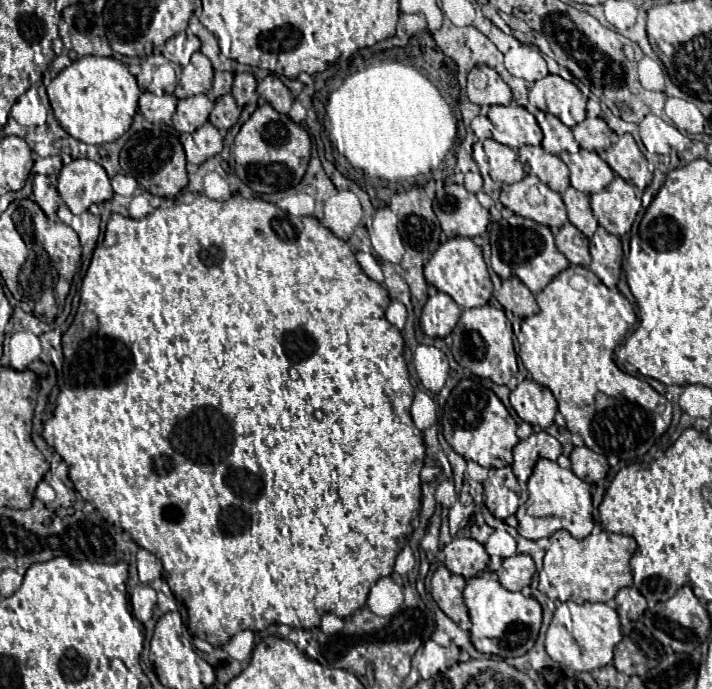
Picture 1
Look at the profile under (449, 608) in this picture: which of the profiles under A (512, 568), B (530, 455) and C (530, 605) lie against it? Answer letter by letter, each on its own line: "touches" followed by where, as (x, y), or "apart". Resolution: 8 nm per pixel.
A: apart
B: apart
C: touches (465, 602)

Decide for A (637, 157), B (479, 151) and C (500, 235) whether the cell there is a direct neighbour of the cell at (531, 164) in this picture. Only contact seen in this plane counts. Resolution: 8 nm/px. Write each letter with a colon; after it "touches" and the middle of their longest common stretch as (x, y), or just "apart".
A: apart
B: touches (523, 167)
C: apart

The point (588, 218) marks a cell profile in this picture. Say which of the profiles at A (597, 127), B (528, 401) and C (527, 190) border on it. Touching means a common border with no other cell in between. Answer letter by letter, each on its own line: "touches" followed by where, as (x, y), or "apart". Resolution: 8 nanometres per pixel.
A: apart
B: apart
C: touches (565, 207)

